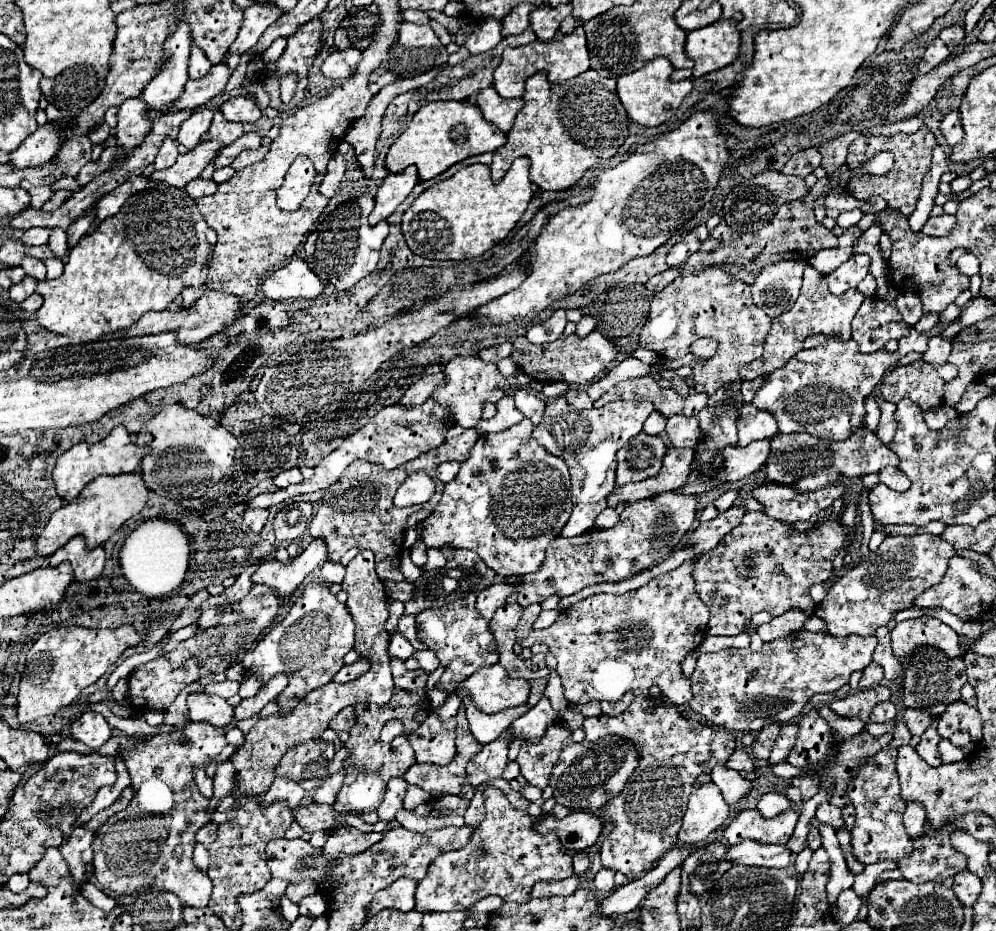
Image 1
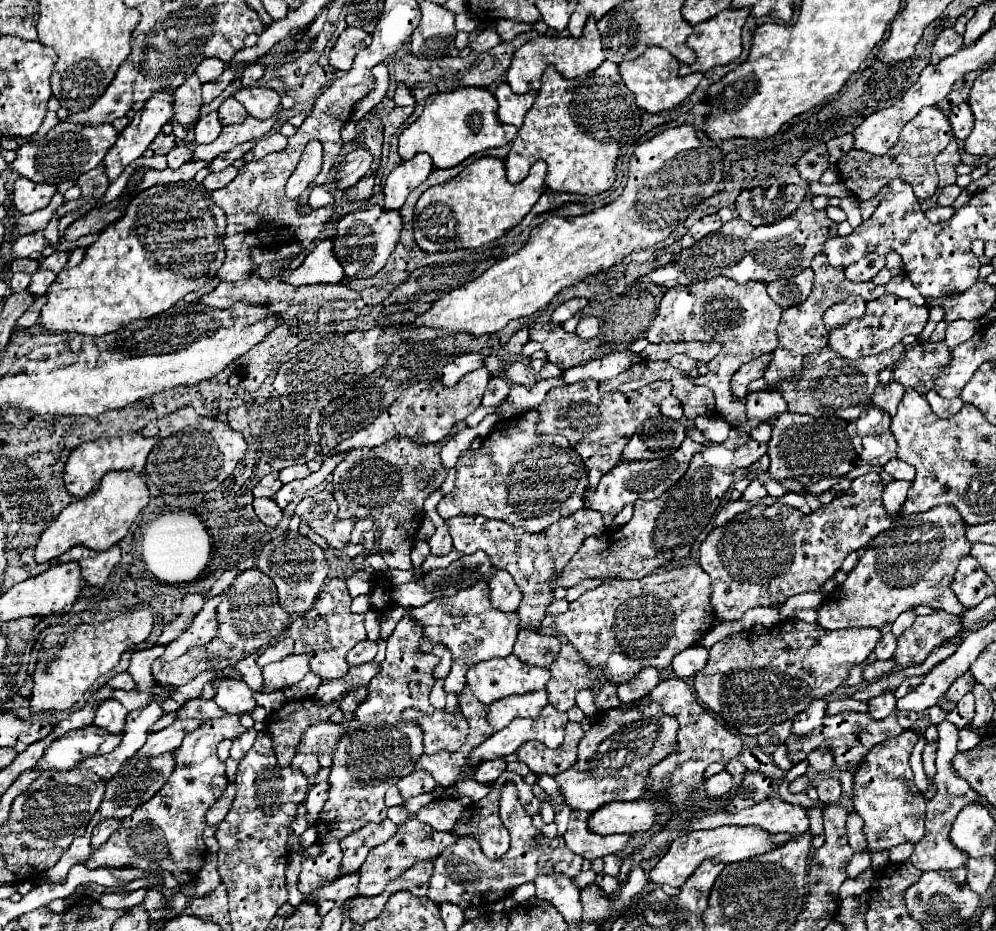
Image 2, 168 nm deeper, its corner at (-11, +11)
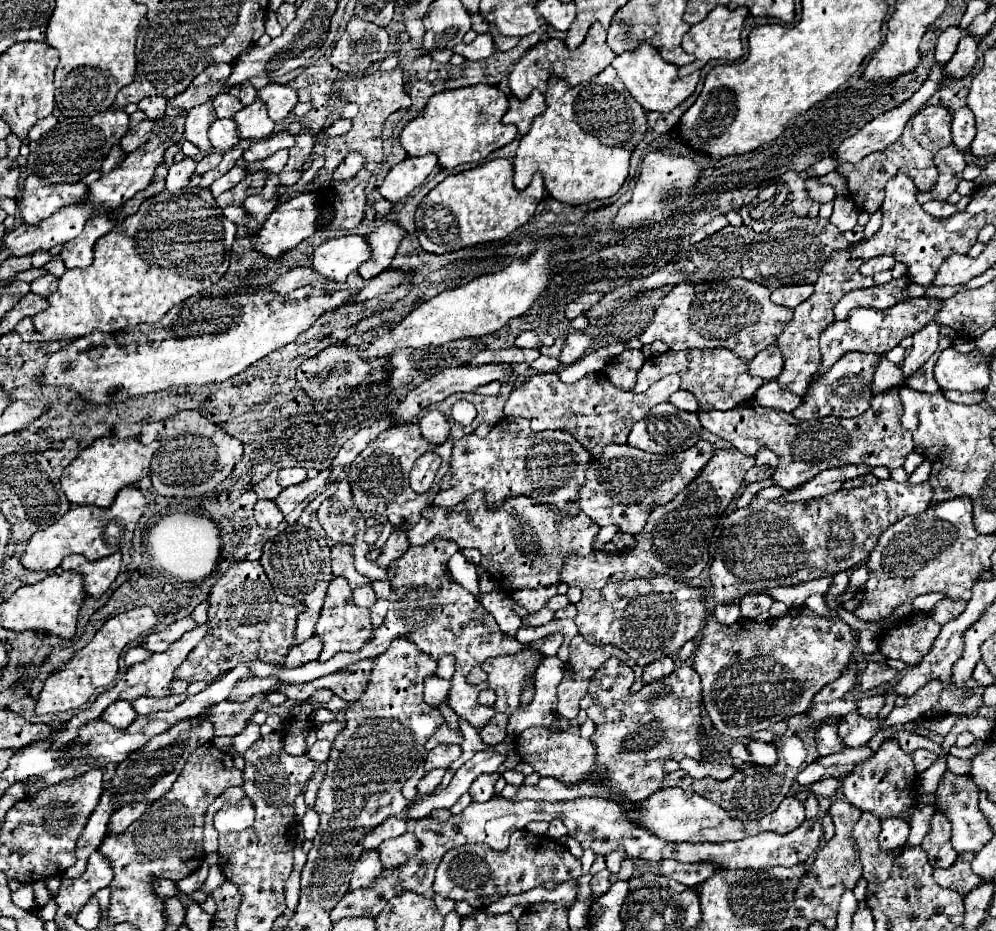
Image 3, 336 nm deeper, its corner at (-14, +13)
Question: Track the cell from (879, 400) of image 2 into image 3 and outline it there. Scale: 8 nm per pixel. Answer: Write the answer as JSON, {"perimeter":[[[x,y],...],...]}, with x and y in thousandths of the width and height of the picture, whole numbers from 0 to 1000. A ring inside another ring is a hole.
{"perimeter":[[[885,382],[885,387],[881,389],[881,395],[879,395],[879,404],[877,404],[877,423],[893,419],[893,417],[901,415],[905,408],[907,408],[905,395],[901,391],[893,389],[889,382]]]}

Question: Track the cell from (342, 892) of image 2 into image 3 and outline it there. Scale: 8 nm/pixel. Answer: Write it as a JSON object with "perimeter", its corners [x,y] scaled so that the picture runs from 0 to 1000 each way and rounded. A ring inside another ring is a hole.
{"perimeter":[[[366,913],[360,924],[362,926],[354,934],[352,954],[362,954],[366,950],[372,950],[372,945],[377,941],[381,941],[381,937],[385,934],[385,928],[381,924],[381,915],[379,913]]]}

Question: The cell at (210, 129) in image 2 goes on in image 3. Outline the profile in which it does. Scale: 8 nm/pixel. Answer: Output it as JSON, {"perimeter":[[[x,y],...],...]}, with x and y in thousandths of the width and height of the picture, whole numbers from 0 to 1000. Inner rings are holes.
{"perimeter":[[[224,127],[214,131],[210,137],[210,150],[218,163],[228,163],[234,157],[238,157],[242,153],[242,146],[240,146],[236,129]]]}

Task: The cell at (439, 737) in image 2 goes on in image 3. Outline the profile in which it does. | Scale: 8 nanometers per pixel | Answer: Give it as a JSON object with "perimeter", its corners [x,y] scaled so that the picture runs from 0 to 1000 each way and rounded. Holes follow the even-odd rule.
{"perimeter":[[[445,778],[427,799],[427,806],[435,806],[439,799],[463,799],[465,791],[463,786],[455,786],[449,778]]]}

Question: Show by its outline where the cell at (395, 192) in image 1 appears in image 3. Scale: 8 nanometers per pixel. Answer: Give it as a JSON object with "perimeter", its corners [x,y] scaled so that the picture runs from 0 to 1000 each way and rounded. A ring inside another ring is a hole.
{"perimeter":[[[427,165],[421,170],[409,168],[405,174],[397,176],[391,187],[387,189],[383,198],[383,211],[391,217],[403,217],[407,211],[411,211],[419,200],[423,200],[429,189],[435,185],[439,178],[439,168],[437,165]]]}

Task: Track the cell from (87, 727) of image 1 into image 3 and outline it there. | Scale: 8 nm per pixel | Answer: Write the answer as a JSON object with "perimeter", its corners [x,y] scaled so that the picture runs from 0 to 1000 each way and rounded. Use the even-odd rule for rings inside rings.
{"perimeter":[[[119,752],[119,754],[111,756],[111,758],[101,767],[101,773],[109,776],[109,778],[115,780],[115,782],[128,782],[128,780],[136,773],[136,769],[138,769],[138,765],[134,763],[132,754]]]}

